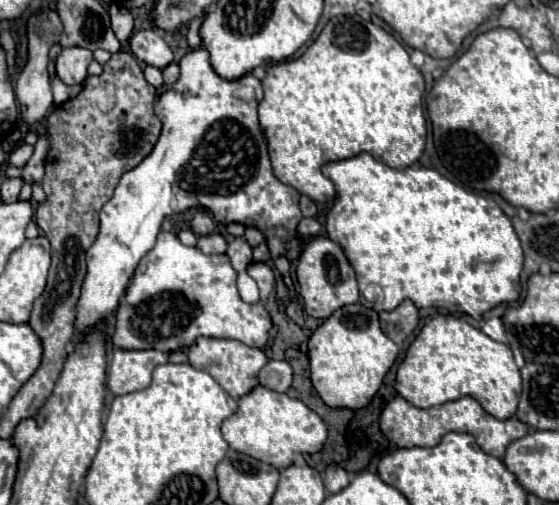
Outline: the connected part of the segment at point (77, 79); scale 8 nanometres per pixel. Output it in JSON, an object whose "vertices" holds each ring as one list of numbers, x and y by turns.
{"vertices":[[67,47,59,53,55,69,65,85,81,85,87,77,87,67,93,61,93,51,85,47]]}

